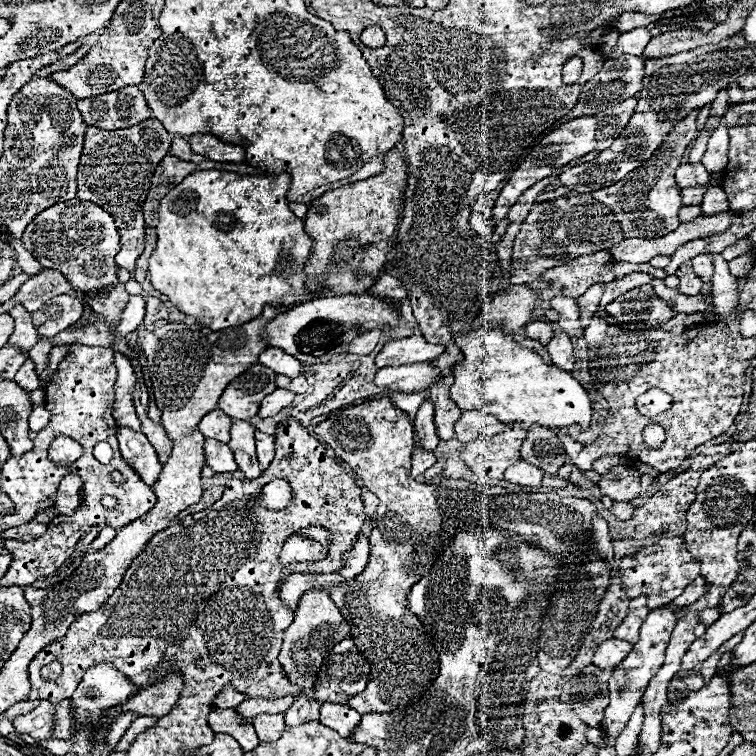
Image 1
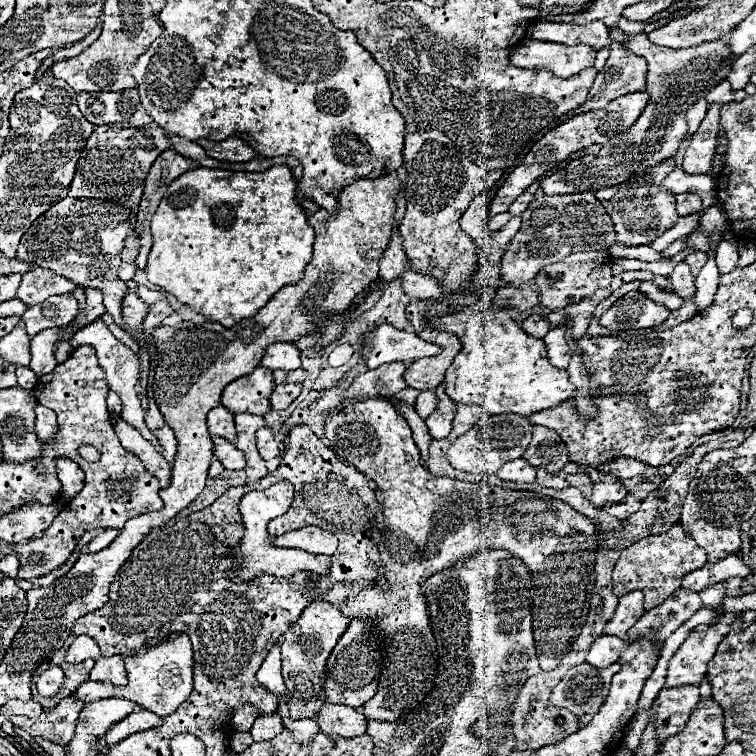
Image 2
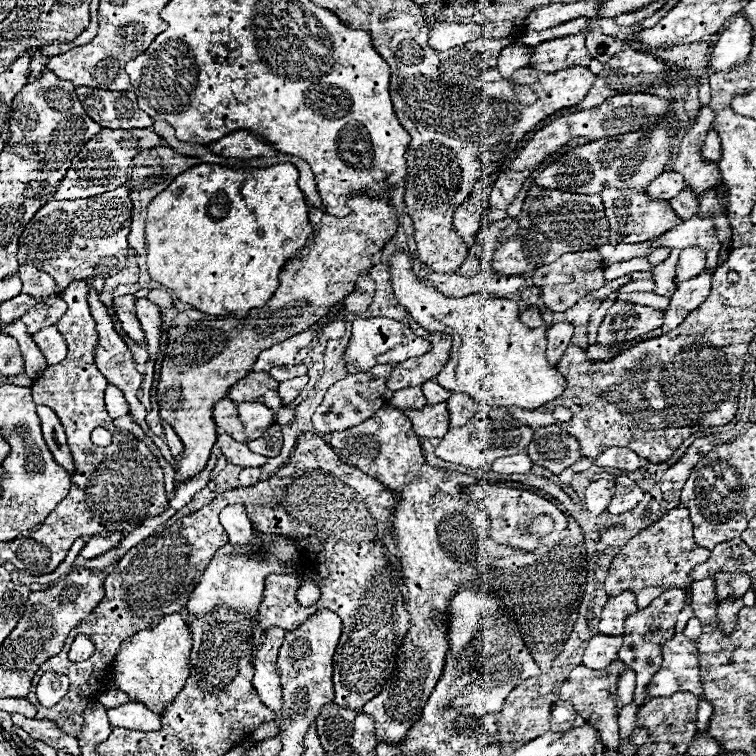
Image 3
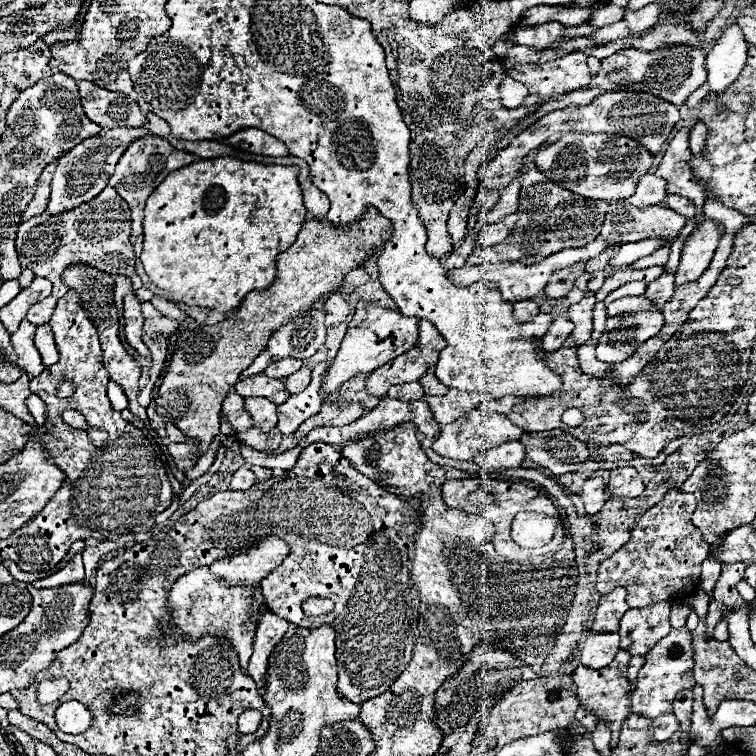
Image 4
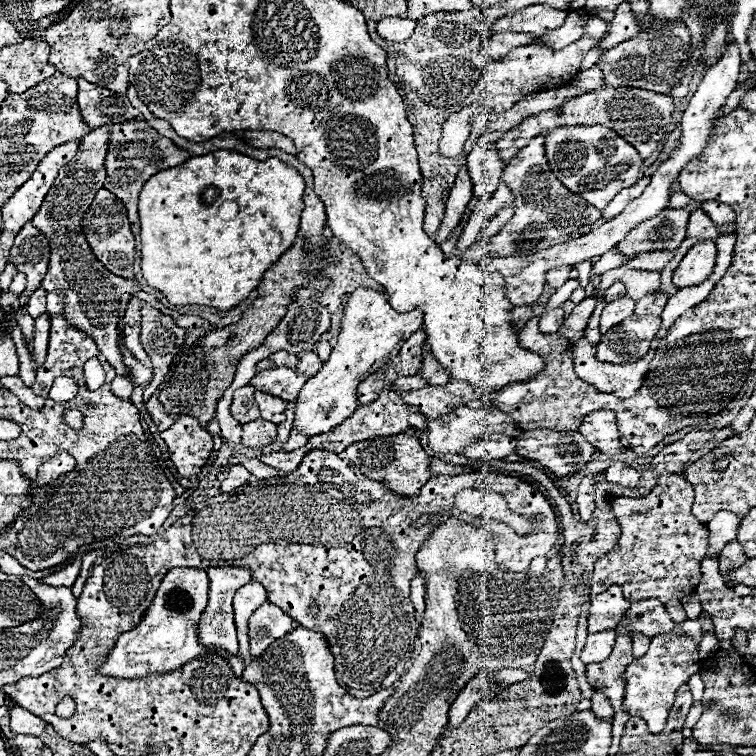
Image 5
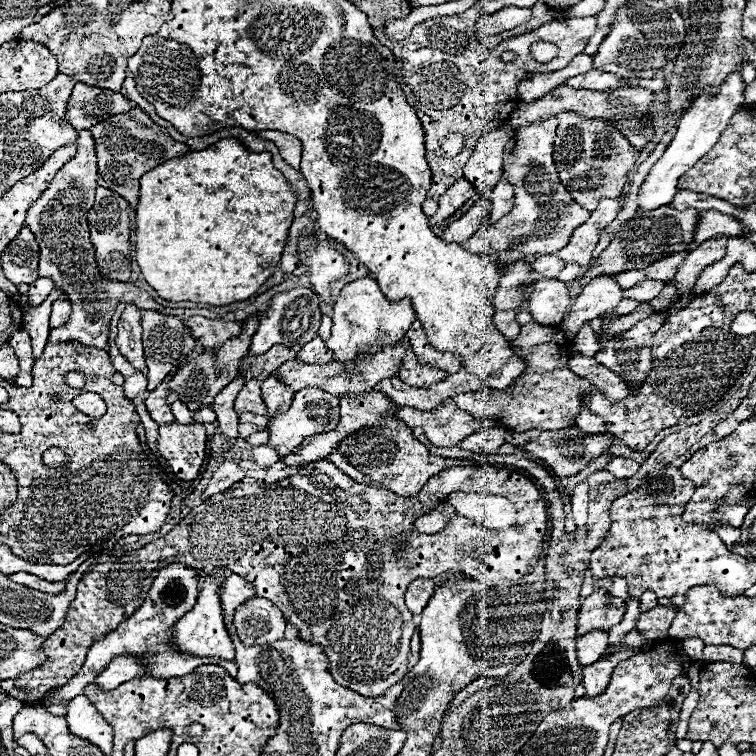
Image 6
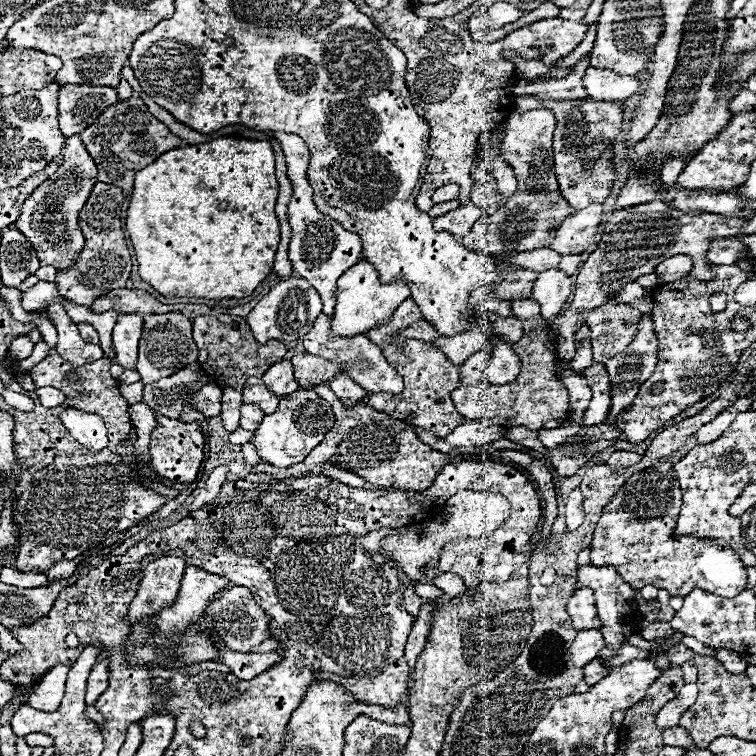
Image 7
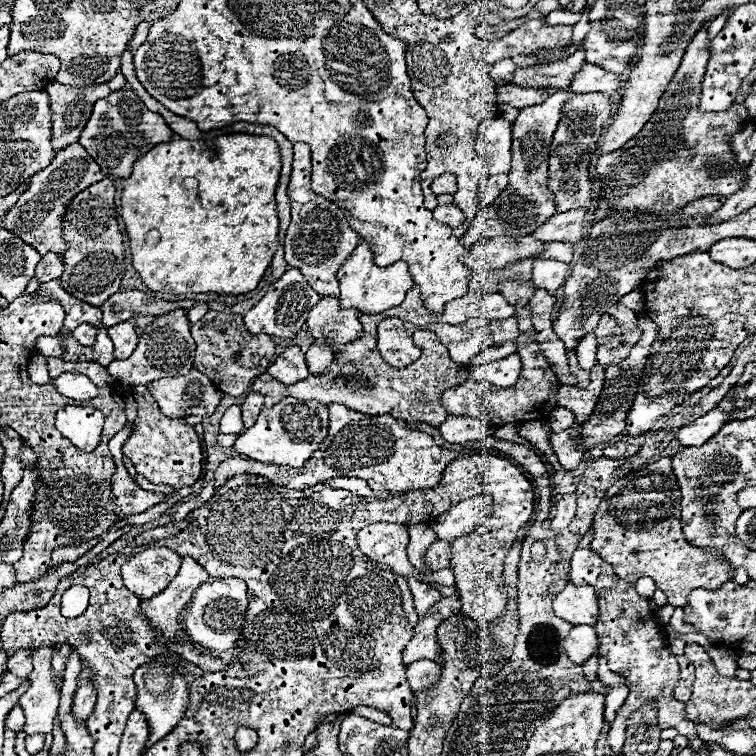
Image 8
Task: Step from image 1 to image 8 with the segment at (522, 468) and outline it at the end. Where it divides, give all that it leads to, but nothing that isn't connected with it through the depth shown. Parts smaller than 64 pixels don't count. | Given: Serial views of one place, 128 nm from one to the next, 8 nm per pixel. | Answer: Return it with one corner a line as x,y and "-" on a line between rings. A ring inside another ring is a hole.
448,416
444,424
438,426
442,438
450,444
464,444
472,440
483,440
495,433
496,427
466,416

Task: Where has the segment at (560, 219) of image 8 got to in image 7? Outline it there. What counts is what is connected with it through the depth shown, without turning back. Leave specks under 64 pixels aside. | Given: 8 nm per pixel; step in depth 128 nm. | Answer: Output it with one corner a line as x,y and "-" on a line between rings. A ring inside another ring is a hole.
592,204
584,210
578,210
562,220
562,226
556,228
550,248
560,254
582,254
590,244
596,242
596,234
602,224
602,206

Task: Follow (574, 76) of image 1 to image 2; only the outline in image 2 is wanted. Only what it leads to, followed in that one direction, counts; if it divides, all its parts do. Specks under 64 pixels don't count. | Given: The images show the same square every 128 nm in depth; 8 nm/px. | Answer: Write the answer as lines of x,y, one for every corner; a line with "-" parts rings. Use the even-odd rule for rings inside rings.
524,38
510,56
510,62
518,68
548,70
558,78
570,78
594,64
594,51
588,45
566,46
556,42
542,42

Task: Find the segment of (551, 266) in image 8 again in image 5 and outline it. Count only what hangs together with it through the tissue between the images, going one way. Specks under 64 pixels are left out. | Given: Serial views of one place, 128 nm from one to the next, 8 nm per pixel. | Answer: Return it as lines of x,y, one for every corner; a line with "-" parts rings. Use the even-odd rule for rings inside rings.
554,308
550,312
544,312
540,318
540,332
544,334
554,334
558,332
558,328
562,326
564,322
564,310
562,308

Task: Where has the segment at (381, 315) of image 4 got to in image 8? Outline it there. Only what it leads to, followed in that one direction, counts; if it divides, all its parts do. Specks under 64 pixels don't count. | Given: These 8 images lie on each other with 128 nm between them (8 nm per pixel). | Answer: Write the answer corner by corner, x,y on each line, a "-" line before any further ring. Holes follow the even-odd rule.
360,240
356,250
350,254
348,260
342,262
338,268
338,282
340,282
340,304
344,308
358,308
360,312
380,314
384,310
394,308
406,296
406,290
412,286
412,276
408,272
406,262
394,262
392,266
376,266
372,248
366,240
-
284,398
272,408
262,408
256,424
246,428
238,436
234,448
250,460
300,468
304,466
308,458
312,458
312,454
316,452
320,442
326,438
326,434
328,434
328,408
326,406
322,406
316,400

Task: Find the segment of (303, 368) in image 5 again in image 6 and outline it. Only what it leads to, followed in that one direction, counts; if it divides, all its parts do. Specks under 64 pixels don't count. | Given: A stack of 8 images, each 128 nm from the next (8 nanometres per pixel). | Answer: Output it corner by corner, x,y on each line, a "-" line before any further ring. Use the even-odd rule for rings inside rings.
316,336
314,340
306,342
304,348
298,352
300,360
304,362
312,362
312,364
324,364
324,362
330,362
332,360
332,350
328,350
324,346
324,340
320,336

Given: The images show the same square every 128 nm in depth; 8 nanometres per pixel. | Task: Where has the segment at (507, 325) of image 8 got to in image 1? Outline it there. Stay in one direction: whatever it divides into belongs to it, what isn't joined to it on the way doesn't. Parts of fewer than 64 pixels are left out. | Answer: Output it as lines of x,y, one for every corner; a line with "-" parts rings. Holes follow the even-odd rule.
536,320
536,322
526,324
524,334
526,334
526,338
538,340
540,344
548,344
550,338
554,336
554,330
552,330
552,326
550,326
548,322
540,322
540,320

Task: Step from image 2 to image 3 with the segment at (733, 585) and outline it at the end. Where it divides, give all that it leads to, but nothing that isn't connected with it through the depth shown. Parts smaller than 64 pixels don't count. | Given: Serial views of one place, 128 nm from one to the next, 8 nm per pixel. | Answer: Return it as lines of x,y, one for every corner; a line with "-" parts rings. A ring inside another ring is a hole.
729,598
718,607
718,628
725,635
730,635
736,626
736,614
744,606
742,598

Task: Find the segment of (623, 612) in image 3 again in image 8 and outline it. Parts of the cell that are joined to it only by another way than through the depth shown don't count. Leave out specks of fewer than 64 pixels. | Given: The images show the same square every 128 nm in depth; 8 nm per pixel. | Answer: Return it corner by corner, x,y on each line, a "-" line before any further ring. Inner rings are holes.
572,582
566,584
564,594
558,594
552,602
552,610
556,616
568,620
570,624
596,624
598,606
596,594
592,586
574,586

